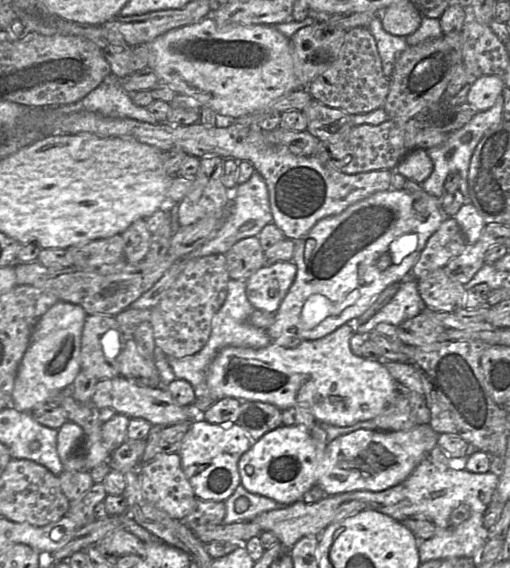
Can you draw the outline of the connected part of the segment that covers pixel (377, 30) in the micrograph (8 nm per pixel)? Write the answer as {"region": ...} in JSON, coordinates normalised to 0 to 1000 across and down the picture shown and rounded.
{"region":[[[737,26],[722,46],[737,70],[739,86],[749,107],[751,129],[765,136],[778,100],[802,81],[790,63],[773,63],[751,51],[743,26]]]}

